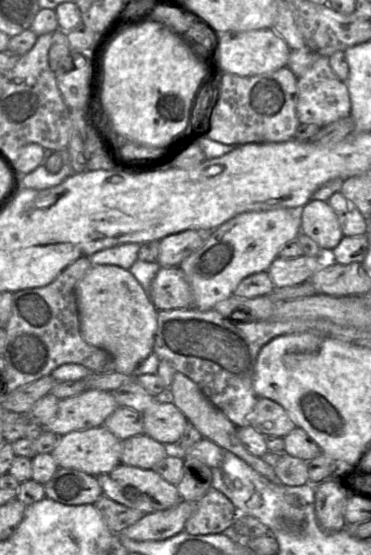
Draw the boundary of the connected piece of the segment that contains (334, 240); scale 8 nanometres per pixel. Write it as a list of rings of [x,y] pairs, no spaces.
[[[310,200],[300,209],[301,233],[314,240],[325,253],[330,253],[344,237],[336,213],[328,202]]]

